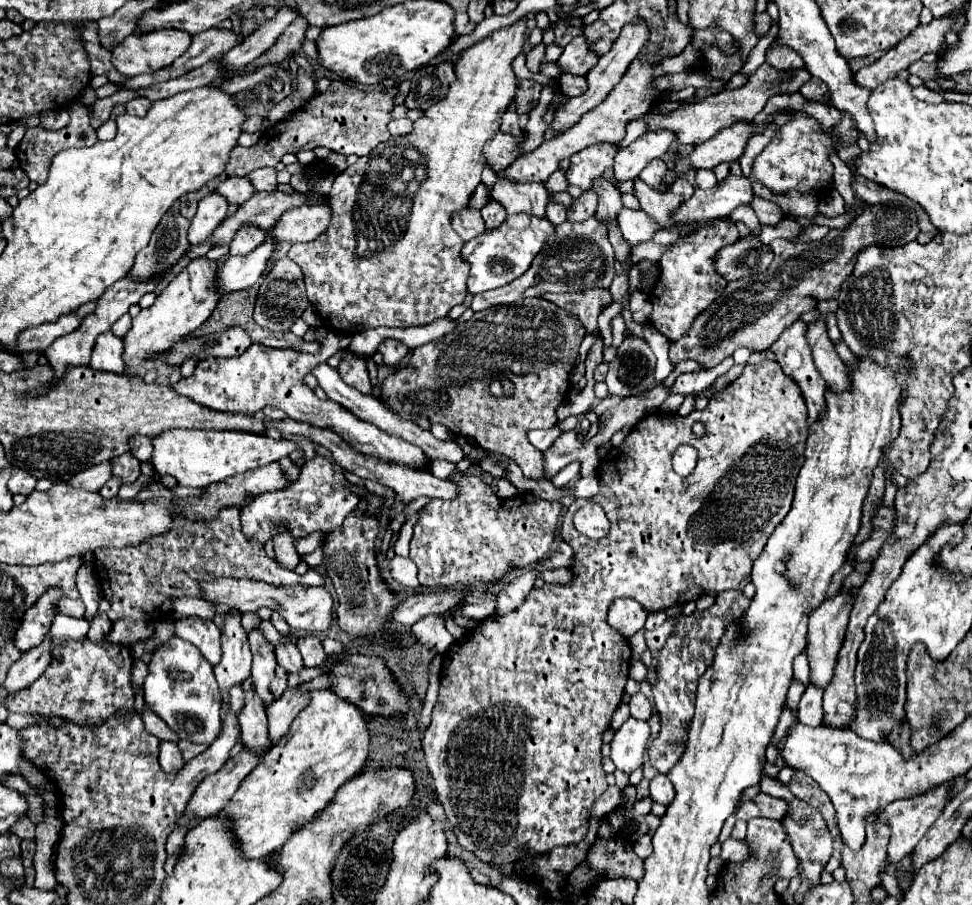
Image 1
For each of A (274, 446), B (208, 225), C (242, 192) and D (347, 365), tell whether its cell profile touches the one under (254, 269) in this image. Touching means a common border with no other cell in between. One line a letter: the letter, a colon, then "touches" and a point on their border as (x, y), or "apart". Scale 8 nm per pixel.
A: apart
B: apart
C: apart
D: apart

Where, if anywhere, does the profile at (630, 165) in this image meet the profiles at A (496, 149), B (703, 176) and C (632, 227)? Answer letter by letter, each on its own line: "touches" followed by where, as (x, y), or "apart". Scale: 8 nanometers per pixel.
A: apart
B: apart
C: apart

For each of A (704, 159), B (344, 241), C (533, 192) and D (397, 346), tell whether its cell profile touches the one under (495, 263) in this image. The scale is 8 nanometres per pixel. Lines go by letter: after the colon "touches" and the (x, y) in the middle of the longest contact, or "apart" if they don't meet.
A: apart
B: touches (469, 264)
C: touches (526, 212)
D: apart

